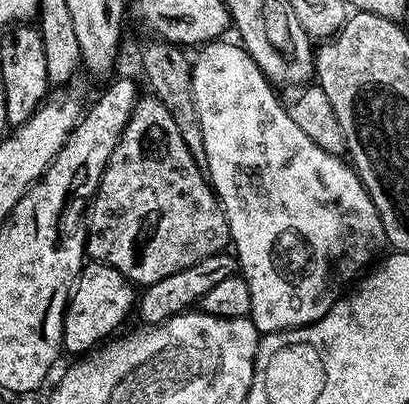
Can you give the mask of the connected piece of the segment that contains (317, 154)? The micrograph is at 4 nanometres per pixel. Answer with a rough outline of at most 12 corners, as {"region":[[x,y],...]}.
{"region":[[242,44],[191,61],[205,173],[260,334],[376,260],[354,168]]}

